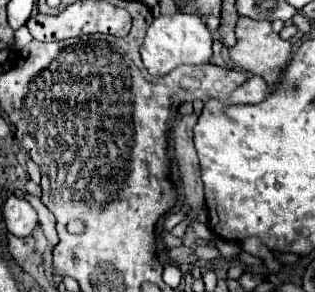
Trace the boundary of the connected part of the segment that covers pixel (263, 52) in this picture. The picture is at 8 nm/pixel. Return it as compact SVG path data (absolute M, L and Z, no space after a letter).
M240 17L236 23L236 45L230 49L230 59L236 67L242 71L248 71L250 75L260 75L270 87L274 87L292 55L292 45L284 39L280 39L278 33L272 31L268 21L254 21L248 17Z

